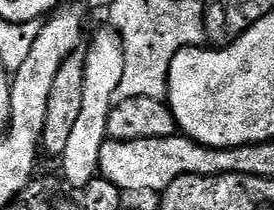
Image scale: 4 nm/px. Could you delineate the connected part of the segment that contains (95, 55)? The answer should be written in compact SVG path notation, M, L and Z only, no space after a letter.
M105 29L98 31L85 49L83 101L80 103L79 117L72 127L67 147L60 156L62 174L78 192L99 175L100 149L108 140L106 137L108 116L116 101L120 78L124 74L122 42L113 29Z

